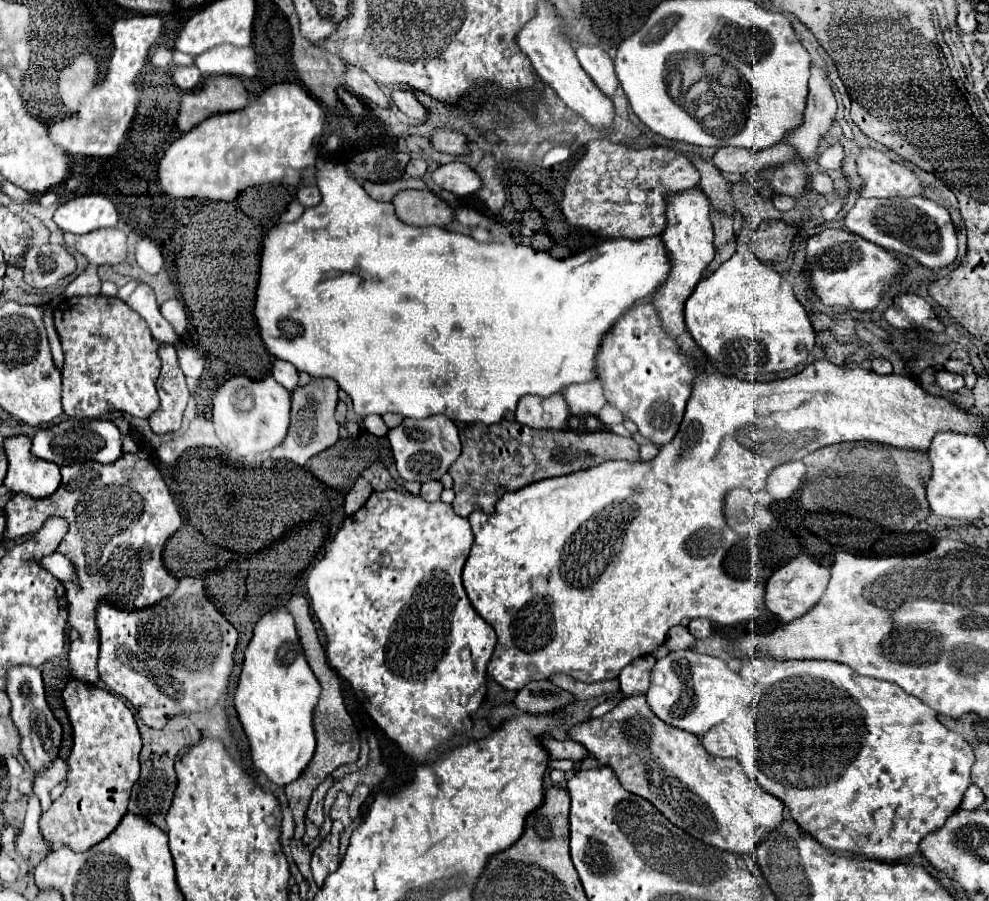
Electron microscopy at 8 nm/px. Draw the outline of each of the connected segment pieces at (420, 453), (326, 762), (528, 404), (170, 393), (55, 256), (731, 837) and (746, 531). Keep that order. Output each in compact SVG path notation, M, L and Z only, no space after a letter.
M428 416L424 420L404 420L400 426L392 428L388 432L388 440L392 446L392 454L398 466L398 472L404 480L416 480L416 482L428 482L428 480L440 480L442 474L448 472L452 462L460 456L460 440L458 444L452 444L452 450L446 448L448 442L444 434L458 434L454 422L450 422L446 416Z
M314 628L314 664L310 664L312 672L316 674L320 686L322 686L322 694L320 694L320 702L314 714L314 730L316 730L316 758L312 758L312 762L308 764L308 770L304 770L302 778L296 782L290 782L286 786L286 798L288 798L288 806L292 810L294 822L296 822L296 832L294 832L294 840L300 840L304 836L304 820L306 820L306 810L312 798L312 792L316 790L316 786L330 776L336 768L344 766L344 764L352 764L358 760L360 754L360 736L358 730L350 718L350 714L346 712L344 700L342 700L342 688L340 688L340 680L336 676L336 672L330 668L328 660L326 660L326 652L318 640L318 632Z
M560 394L554 396L524 396L516 408L516 420L530 428L556 430L568 420L570 412Z
M162 344L158 348L158 356L162 358L162 370L156 380L160 408L150 416L148 422L156 434L166 434L180 428L190 392L186 386L186 376L178 366L178 356L174 346Z
M58 244L30 246L22 270L24 270L24 280L32 288L42 290L70 276L76 270L76 260L64 246Z
M644 694L628 696L608 714L576 724L566 734L570 736L570 740L582 744L594 758L598 758L600 764L612 766L612 770L618 774L620 784L628 792L650 800L672 824L714 848L738 856L752 856L752 850L756 850L756 846L764 842L764 838L774 832L784 820L782 802L762 790L754 778L748 778L734 758L714 758L700 746L698 736L660 722L648 708Z
M736 488L728 492L724 516L728 526L740 536L758 536L766 532L776 520L774 514L768 508L760 506L754 494L746 488Z

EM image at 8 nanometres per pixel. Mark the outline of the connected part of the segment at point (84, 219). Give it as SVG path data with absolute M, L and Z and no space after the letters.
M96 194L68 200L54 214L58 228L74 234L86 234L98 228L114 228L118 220L120 216L116 206L106 196Z

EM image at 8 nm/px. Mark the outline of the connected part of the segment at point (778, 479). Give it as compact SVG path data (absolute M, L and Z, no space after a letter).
M786 462L780 464L772 470L768 476L768 486L766 490L776 498L776 500L786 500L790 498L796 488L802 484L802 478L806 474L806 466L802 462Z

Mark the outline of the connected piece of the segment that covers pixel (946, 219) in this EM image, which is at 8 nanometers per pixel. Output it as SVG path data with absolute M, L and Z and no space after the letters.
M924 196L858 198L842 218L846 230L898 254L908 254L928 268L944 268L956 260L956 232L950 212Z

